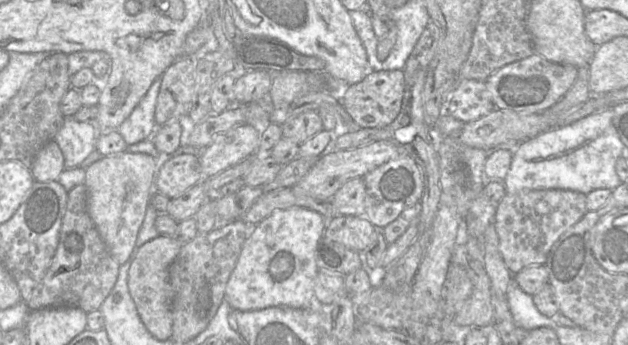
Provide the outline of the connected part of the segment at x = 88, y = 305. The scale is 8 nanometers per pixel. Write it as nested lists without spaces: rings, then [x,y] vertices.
[[[79,184],[68,192],[55,254],[27,306],[31,311],[49,307],[75,307],[88,314],[98,310],[117,281],[119,267],[89,216],[86,186]]]

